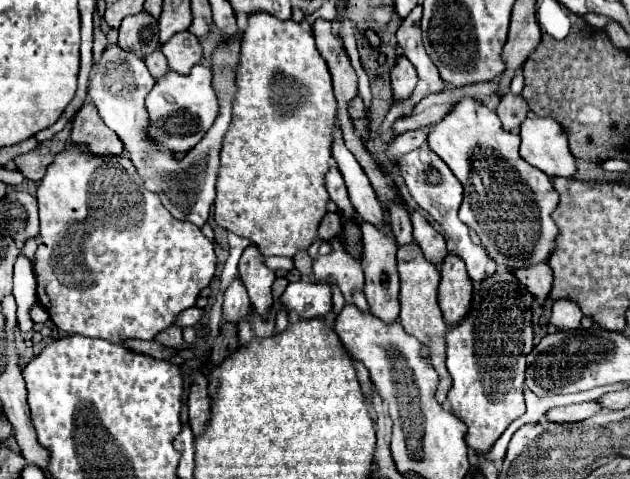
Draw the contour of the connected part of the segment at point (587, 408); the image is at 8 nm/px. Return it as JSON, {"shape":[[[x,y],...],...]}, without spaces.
{"shape":[[[590,401],[590,403],[578,403],[578,405],[568,405],[568,407],[556,407],[550,409],[546,413],[548,421],[554,423],[576,423],[576,421],[584,421],[590,419],[592,415],[596,415],[598,411],[602,411],[598,401]]]}

